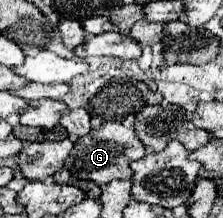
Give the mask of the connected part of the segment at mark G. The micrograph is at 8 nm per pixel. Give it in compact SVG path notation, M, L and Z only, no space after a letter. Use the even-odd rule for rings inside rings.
M106 121L98 129L92 129L88 135L80 137L74 143L74 149L70 151L64 163L64 169L68 169L74 179L86 179L98 185L106 185L114 179L130 179L132 177L130 161L142 159L144 155L146 155L146 149L136 139L134 129L126 129L120 121Z

